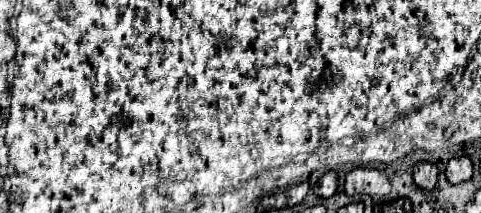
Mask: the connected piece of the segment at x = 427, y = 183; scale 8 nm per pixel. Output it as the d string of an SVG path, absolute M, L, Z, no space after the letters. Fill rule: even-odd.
M421 161L421 163L415 165L415 173L413 173L413 177L415 177L415 183L417 183L421 189L431 191L431 189L435 189L439 171L437 171L437 167L435 167L433 163Z

